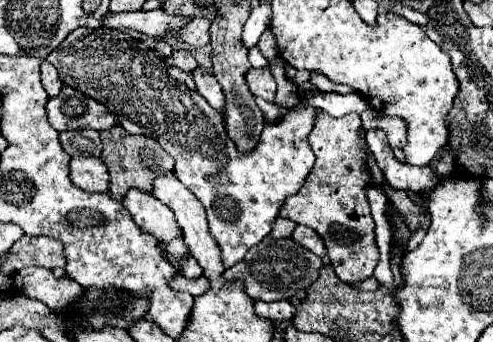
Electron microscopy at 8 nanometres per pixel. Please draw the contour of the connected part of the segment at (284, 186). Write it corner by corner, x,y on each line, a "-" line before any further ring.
93,17
87,25
71,31
67,39
55,51
51,51
47,61
57,69
65,85
103,103
117,117
117,121
125,127
127,133
157,139
157,143
175,159
175,175
203,203
211,235
221,247
223,263
227,269
239,263
245,253
271,231
271,225
279,215
285,197
295,195
303,187
315,163
315,155
307,141
307,135
311,133
317,115
315,107
307,105
301,109
293,109
277,123
267,123
257,147
249,155
243,155
235,151
235,145
227,137
221,115
197,91
191,91
183,83
175,81
167,73
167,65
153,49
149,49
143,41
133,39
127,31
107,29
99,25

